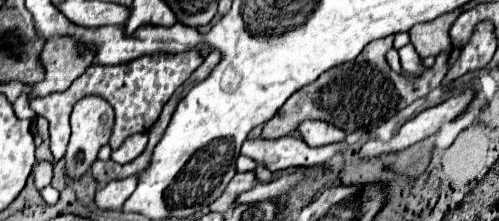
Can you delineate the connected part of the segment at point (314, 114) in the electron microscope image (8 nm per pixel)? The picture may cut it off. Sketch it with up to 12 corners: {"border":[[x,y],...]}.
{"border":[[388,40],[294,92],[262,128],[302,120],[370,130],[439,87],[452,50],[414,78],[390,70]]}

